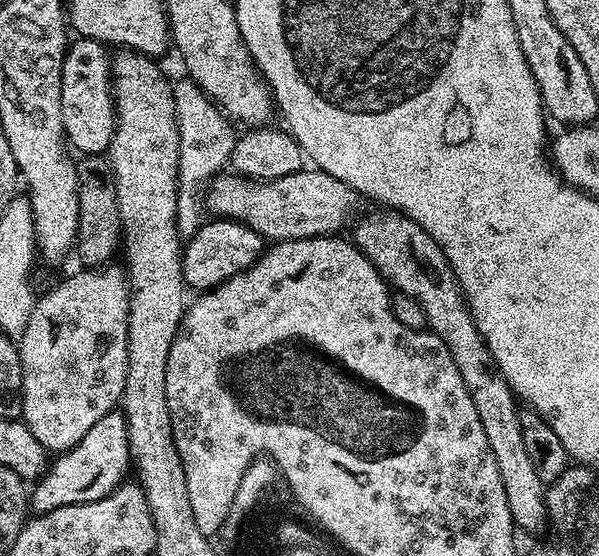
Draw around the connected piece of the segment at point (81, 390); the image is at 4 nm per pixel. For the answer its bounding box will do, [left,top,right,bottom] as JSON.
[17,267,129,454]

